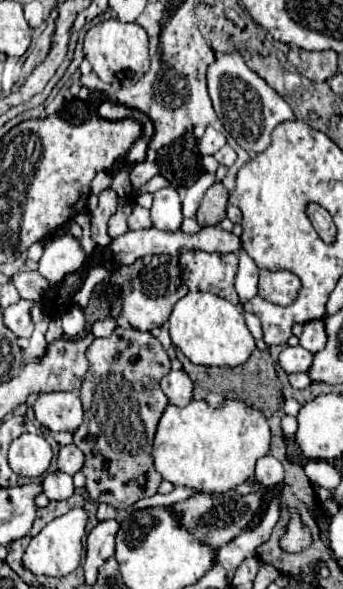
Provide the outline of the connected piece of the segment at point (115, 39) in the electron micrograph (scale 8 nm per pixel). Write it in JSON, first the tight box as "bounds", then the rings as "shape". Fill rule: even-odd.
{"bounds":[83,18,149,86],"shape":[[[109,18],[97,26],[93,26],[85,34],[83,50],[87,60],[93,66],[93,72],[103,80],[103,82],[113,82],[119,80],[121,86],[133,86],[143,74],[149,70],[149,42],[147,42],[147,32],[139,24],[123,24],[115,18]]]}

